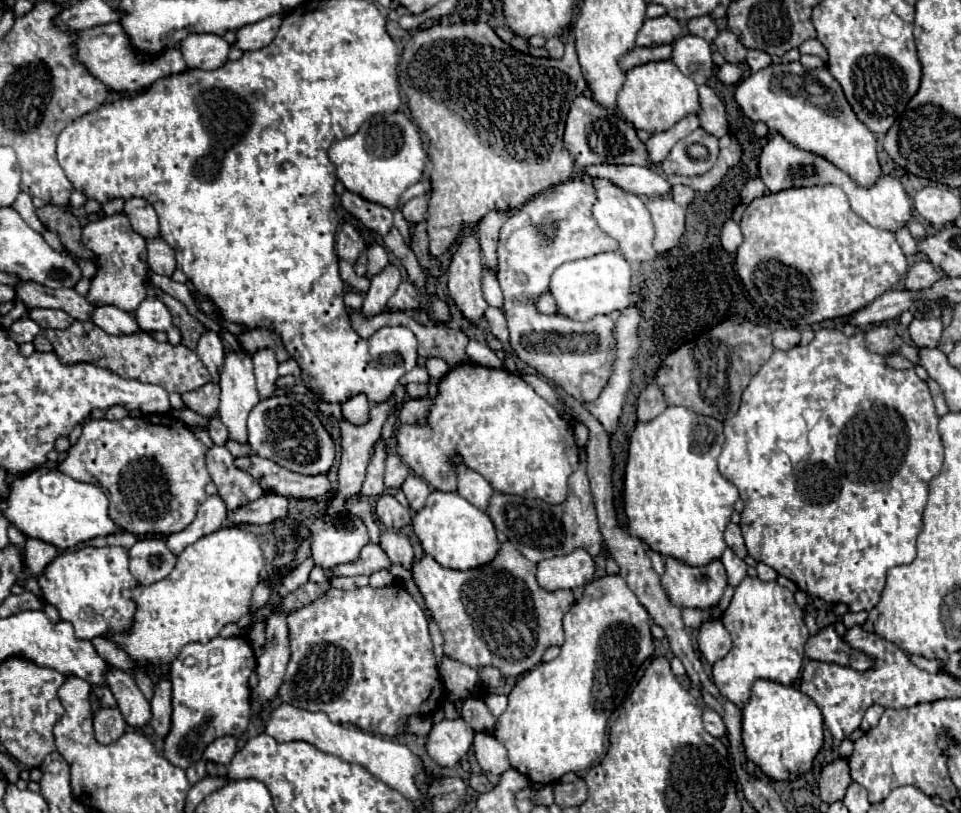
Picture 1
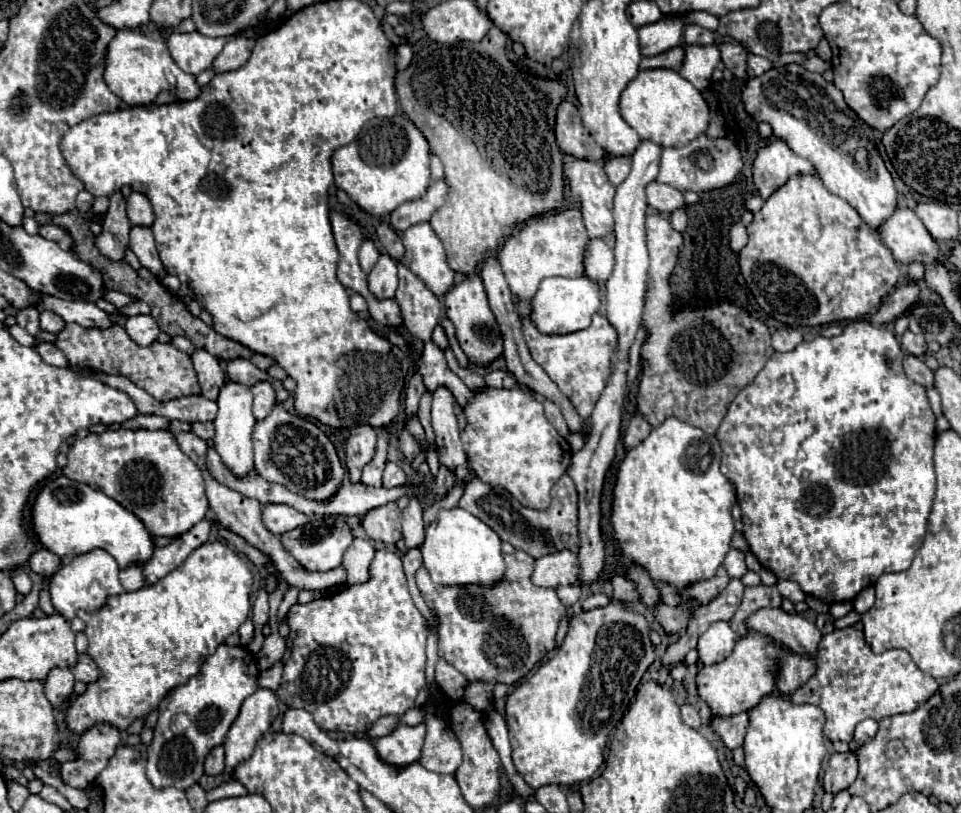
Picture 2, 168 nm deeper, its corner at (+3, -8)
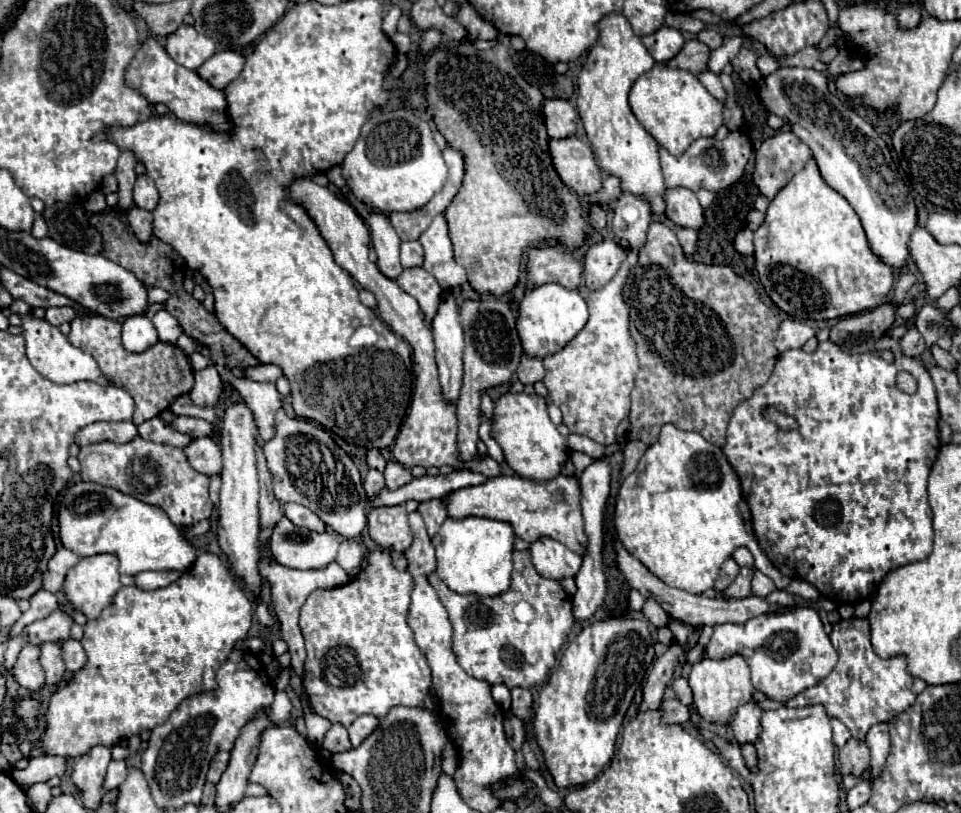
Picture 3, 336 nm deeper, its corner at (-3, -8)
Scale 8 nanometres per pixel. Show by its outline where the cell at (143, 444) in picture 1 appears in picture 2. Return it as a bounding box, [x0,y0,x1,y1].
[62,428,208,538]

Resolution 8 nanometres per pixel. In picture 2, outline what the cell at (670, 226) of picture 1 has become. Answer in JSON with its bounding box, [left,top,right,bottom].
[638,214,774,434]

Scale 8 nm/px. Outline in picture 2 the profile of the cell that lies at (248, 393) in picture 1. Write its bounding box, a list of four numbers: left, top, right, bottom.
[214,380,256,476]

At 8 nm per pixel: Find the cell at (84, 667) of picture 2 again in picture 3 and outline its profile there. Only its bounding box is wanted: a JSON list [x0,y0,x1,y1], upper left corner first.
[62,638,86,672]

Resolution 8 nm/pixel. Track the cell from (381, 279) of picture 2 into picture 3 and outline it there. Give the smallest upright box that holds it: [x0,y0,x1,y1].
[368,212,402,278]

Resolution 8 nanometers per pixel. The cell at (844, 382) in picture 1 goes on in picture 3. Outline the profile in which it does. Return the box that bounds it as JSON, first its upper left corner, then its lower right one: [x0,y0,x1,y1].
[724,336,938,604]

